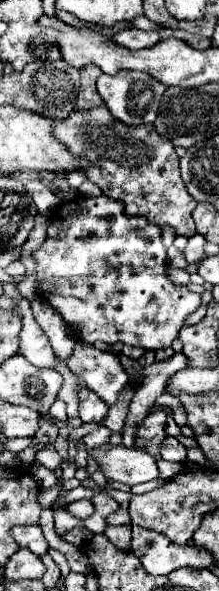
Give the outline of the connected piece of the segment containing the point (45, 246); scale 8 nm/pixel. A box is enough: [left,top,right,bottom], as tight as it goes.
[31,195,201,349]

